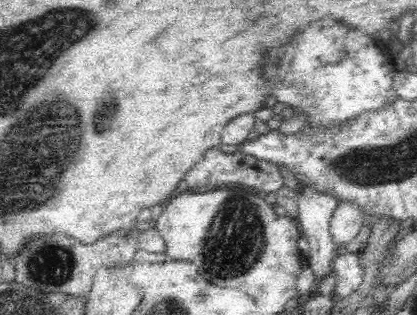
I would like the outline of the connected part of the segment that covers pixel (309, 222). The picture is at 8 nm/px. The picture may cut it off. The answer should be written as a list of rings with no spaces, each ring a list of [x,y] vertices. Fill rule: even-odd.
[[[300,185],[297,207],[299,211],[296,222],[302,235],[309,242],[308,256],[312,271],[317,279],[321,279],[332,273],[335,260],[337,247],[330,238],[328,225],[337,203],[330,196],[322,196],[312,191],[312,188]]]

